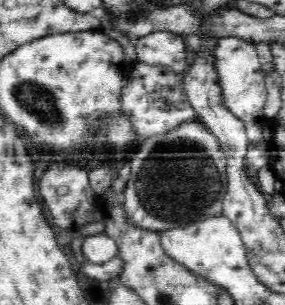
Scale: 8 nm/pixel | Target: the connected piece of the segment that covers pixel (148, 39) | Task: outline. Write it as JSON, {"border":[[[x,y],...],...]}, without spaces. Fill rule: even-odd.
{"border":[[[170,29],[151,32],[139,37],[135,46],[137,60],[168,64],[181,72],[186,66],[186,47],[180,34]]]}

